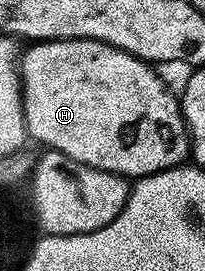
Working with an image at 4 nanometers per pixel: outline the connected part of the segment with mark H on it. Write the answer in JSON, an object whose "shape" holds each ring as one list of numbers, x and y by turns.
{"shape":[[60,38,53,42,36,41,27,51,22,51,21,61,18,63,21,79,21,93,23,96,23,120,27,124,28,135,32,139,40,138,44,147,57,150,61,154,67,154,75,162,86,166,92,166,98,170,104,170,110,174,120,175,128,180,138,180,146,174,156,174,162,170,170,170,172,166,186,163,189,158,189,135,187,125,183,119,181,102,167,91,167,86,154,74,152,67,140,58,134,58,108,42,98,42,92,38]]}

